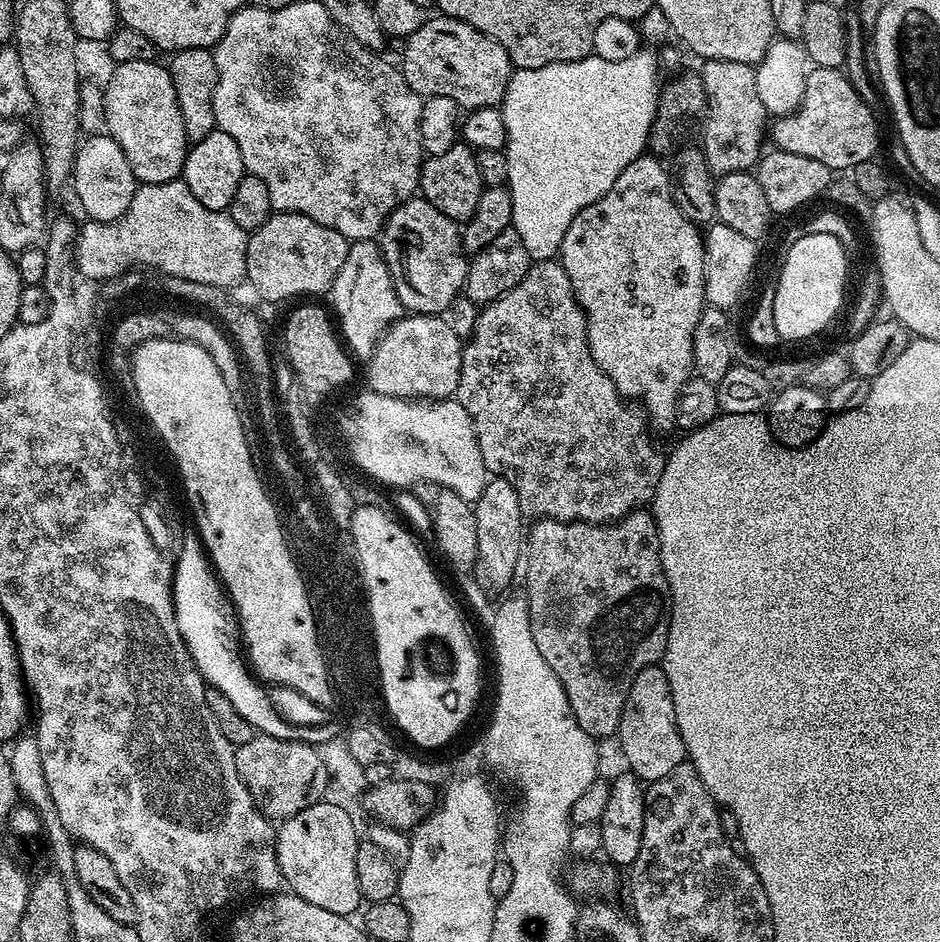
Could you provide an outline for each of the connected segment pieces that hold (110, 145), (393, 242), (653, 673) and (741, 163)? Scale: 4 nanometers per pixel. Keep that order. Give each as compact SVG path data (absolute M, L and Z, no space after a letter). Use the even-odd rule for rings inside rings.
M107 134L83 139L77 148L71 175L72 189L88 220L116 221L130 206L136 193L138 182L121 147Z
M419 194L402 202L388 215L387 222L380 230L378 243L380 253L384 256L386 266L392 275L401 309L418 316L439 316L447 310L456 296L461 295L468 273L469 257L465 253L464 245L460 243L460 233L457 221L446 218L442 210L438 210Z
M663 667L643 668L632 679L632 685L620 715L619 740L620 748L624 751L624 760L632 767L629 768L631 775L639 776L641 781L651 782L658 778L666 778L666 774L670 774L670 770L674 770L674 766L685 763L686 753L682 742L682 734L678 730L678 722L674 718L674 698L670 694L670 682L666 682Z
M704 60L699 69L706 90L707 108L702 117L704 144L702 151L713 177L719 178L731 172L747 172L762 155L760 143L766 140L768 112L758 98L756 69L751 64L729 60Z

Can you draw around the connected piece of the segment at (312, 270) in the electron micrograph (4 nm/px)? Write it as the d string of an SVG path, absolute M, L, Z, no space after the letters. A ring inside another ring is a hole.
M273 211L262 226L248 237L246 250L247 283L252 283L255 294L261 300L280 302L291 296L316 298L319 292L331 289L342 262L346 262L349 241L338 230L314 222L297 212Z

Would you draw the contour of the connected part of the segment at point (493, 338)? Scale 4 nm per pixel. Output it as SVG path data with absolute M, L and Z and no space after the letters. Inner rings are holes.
M559 259L538 260L529 267L526 278L518 282L506 294L497 300L491 300L479 309L479 316L474 326L473 334L463 345L462 370L460 381L456 387L454 399L466 410L472 420L474 434L478 442L478 450L482 454L482 462L493 477L510 482L518 494L521 513L525 517L543 518L546 520L580 520L584 524L611 524L621 520L629 512L643 509L656 493L658 482L662 478L662 470L666 459L665 453L660 453L658 445L652 441L653 433L645 413L639 407L631 408L629 401L621 396L616 384L610 382L607 374L594 362L588 345L588 327L584 321L584 312L572 289L570 278L561 266Z

